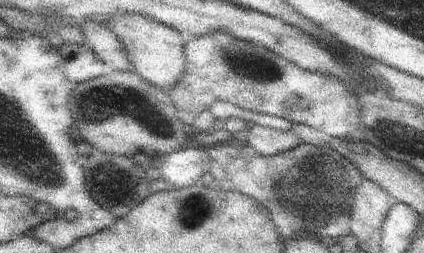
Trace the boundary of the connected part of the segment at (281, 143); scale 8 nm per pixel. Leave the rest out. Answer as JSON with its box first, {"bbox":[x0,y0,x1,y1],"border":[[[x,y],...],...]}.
{"bbox":[244,124,301,157],"border":[[[250,124],[244,138],[250,147],[266,157],[287,152],[301,143],[297,135],[291,130],[282,131],[257,124]]]}

